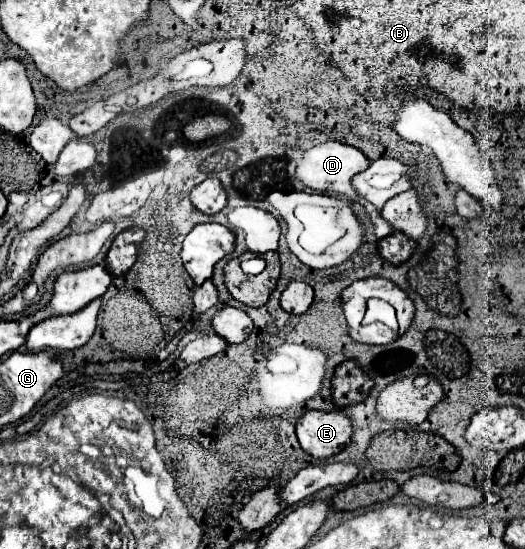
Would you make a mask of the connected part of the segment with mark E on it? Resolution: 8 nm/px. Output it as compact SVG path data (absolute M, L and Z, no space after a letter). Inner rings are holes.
M305 411L297 423L297 437L305 453L315 459L327 459L349 443L351 425L343 411Z

